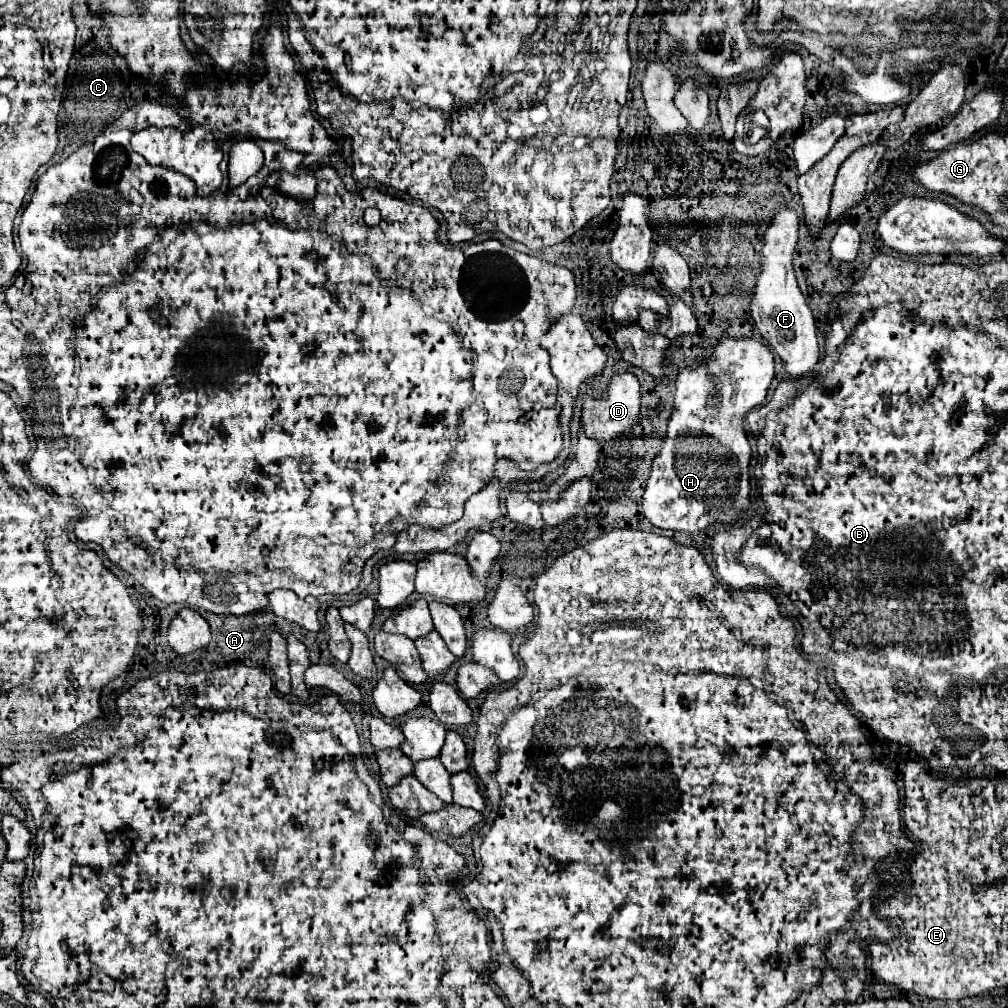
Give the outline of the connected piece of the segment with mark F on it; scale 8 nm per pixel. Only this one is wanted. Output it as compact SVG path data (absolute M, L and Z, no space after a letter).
M780 205L778 213L774 215L772 225L766 231L762 253L762 273L756 283L756 291L752 295L750 313L754 325L762 339L770 345L774 355L778 355L784 363L784 371L798 379L804 373L810 373L820 359L818 351L818 337L816 337L816 323L810 307L806 305L804 295L800 293L792 269L792 257L798 243L798 215L794 209Z

